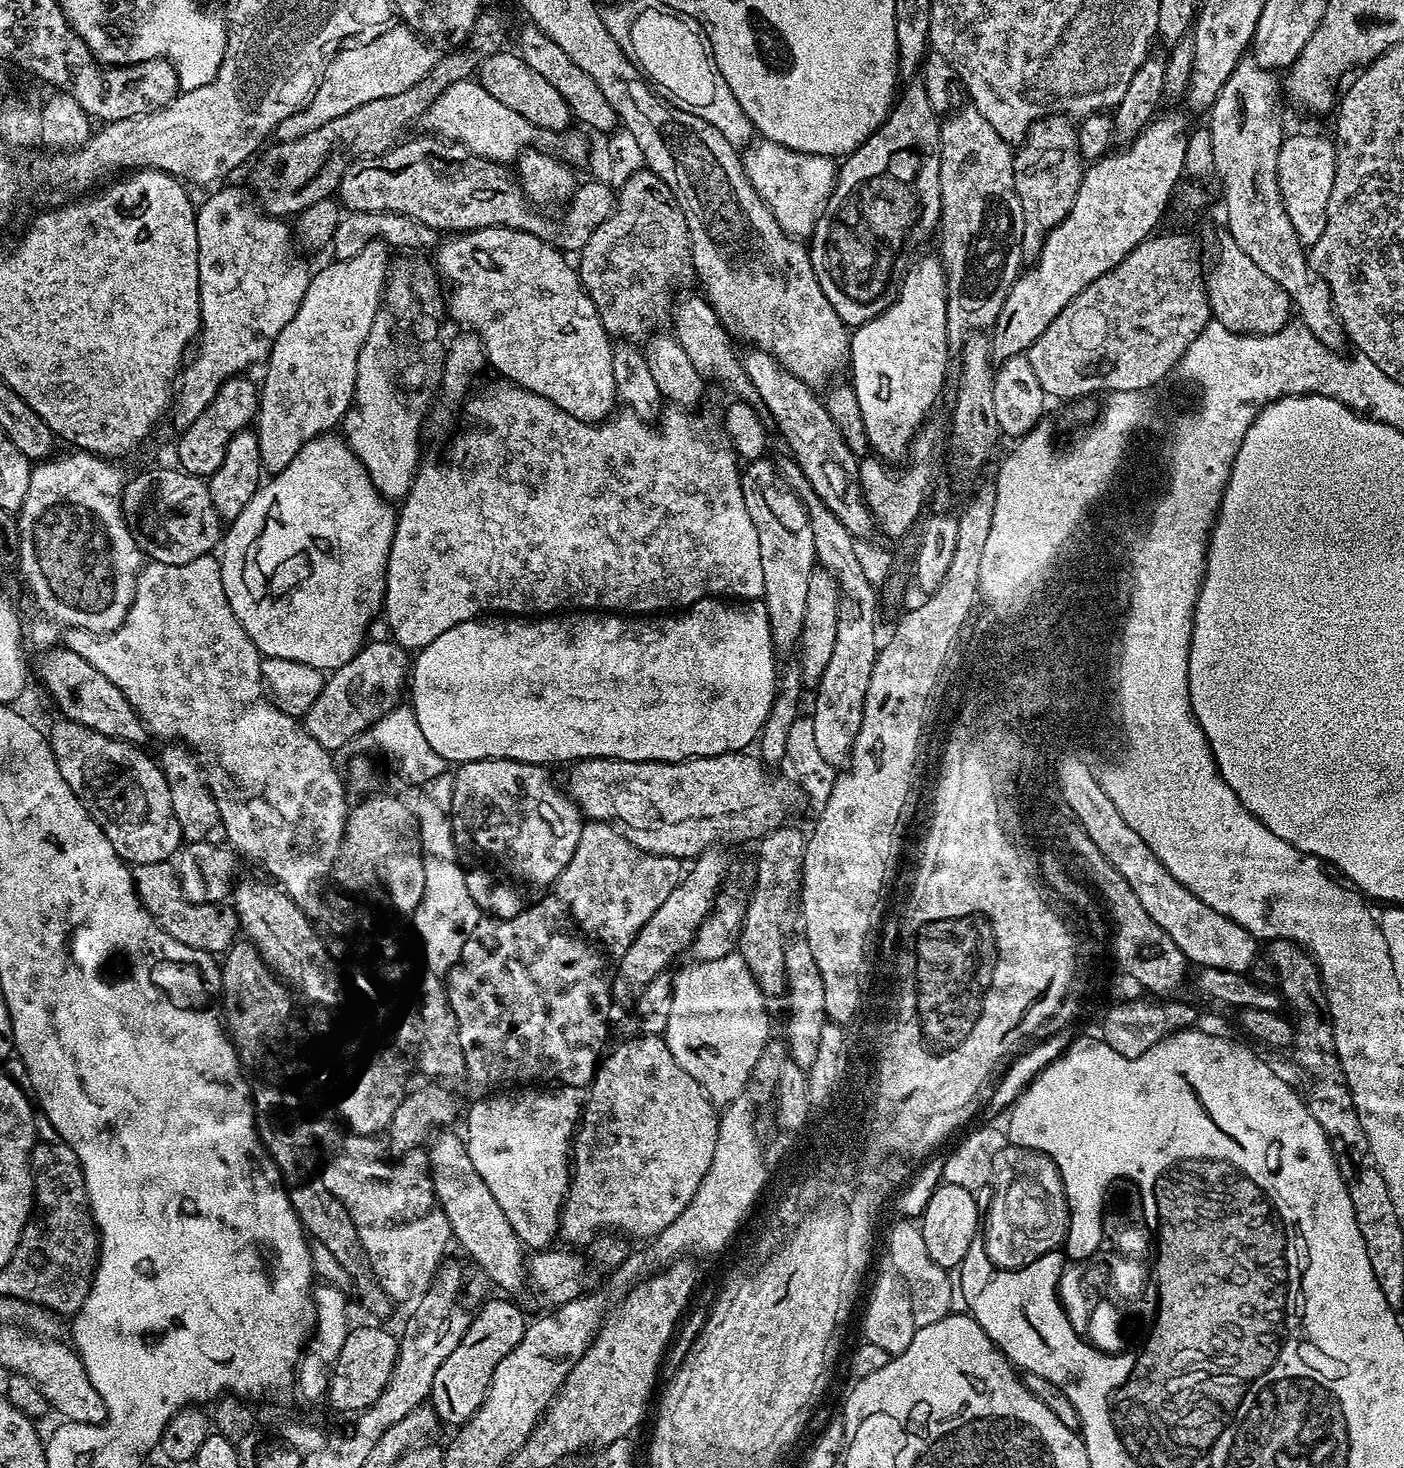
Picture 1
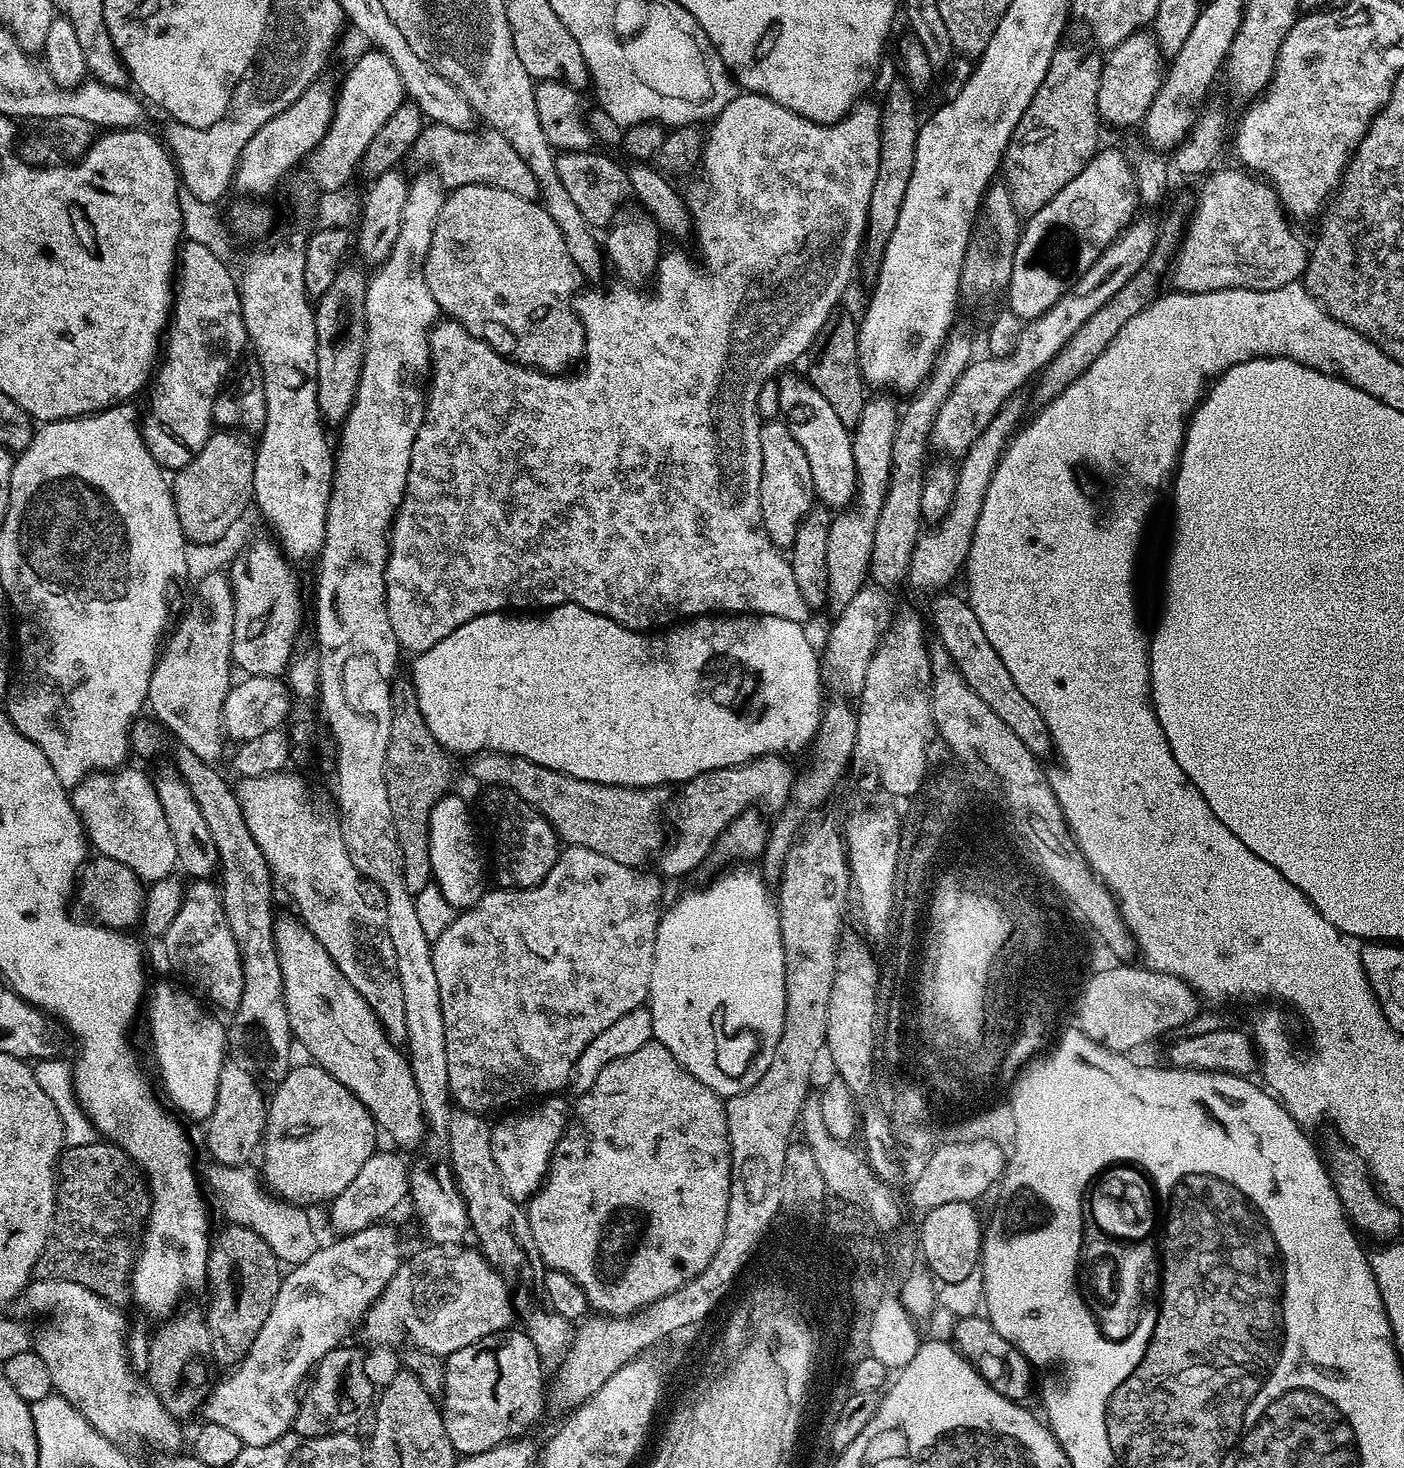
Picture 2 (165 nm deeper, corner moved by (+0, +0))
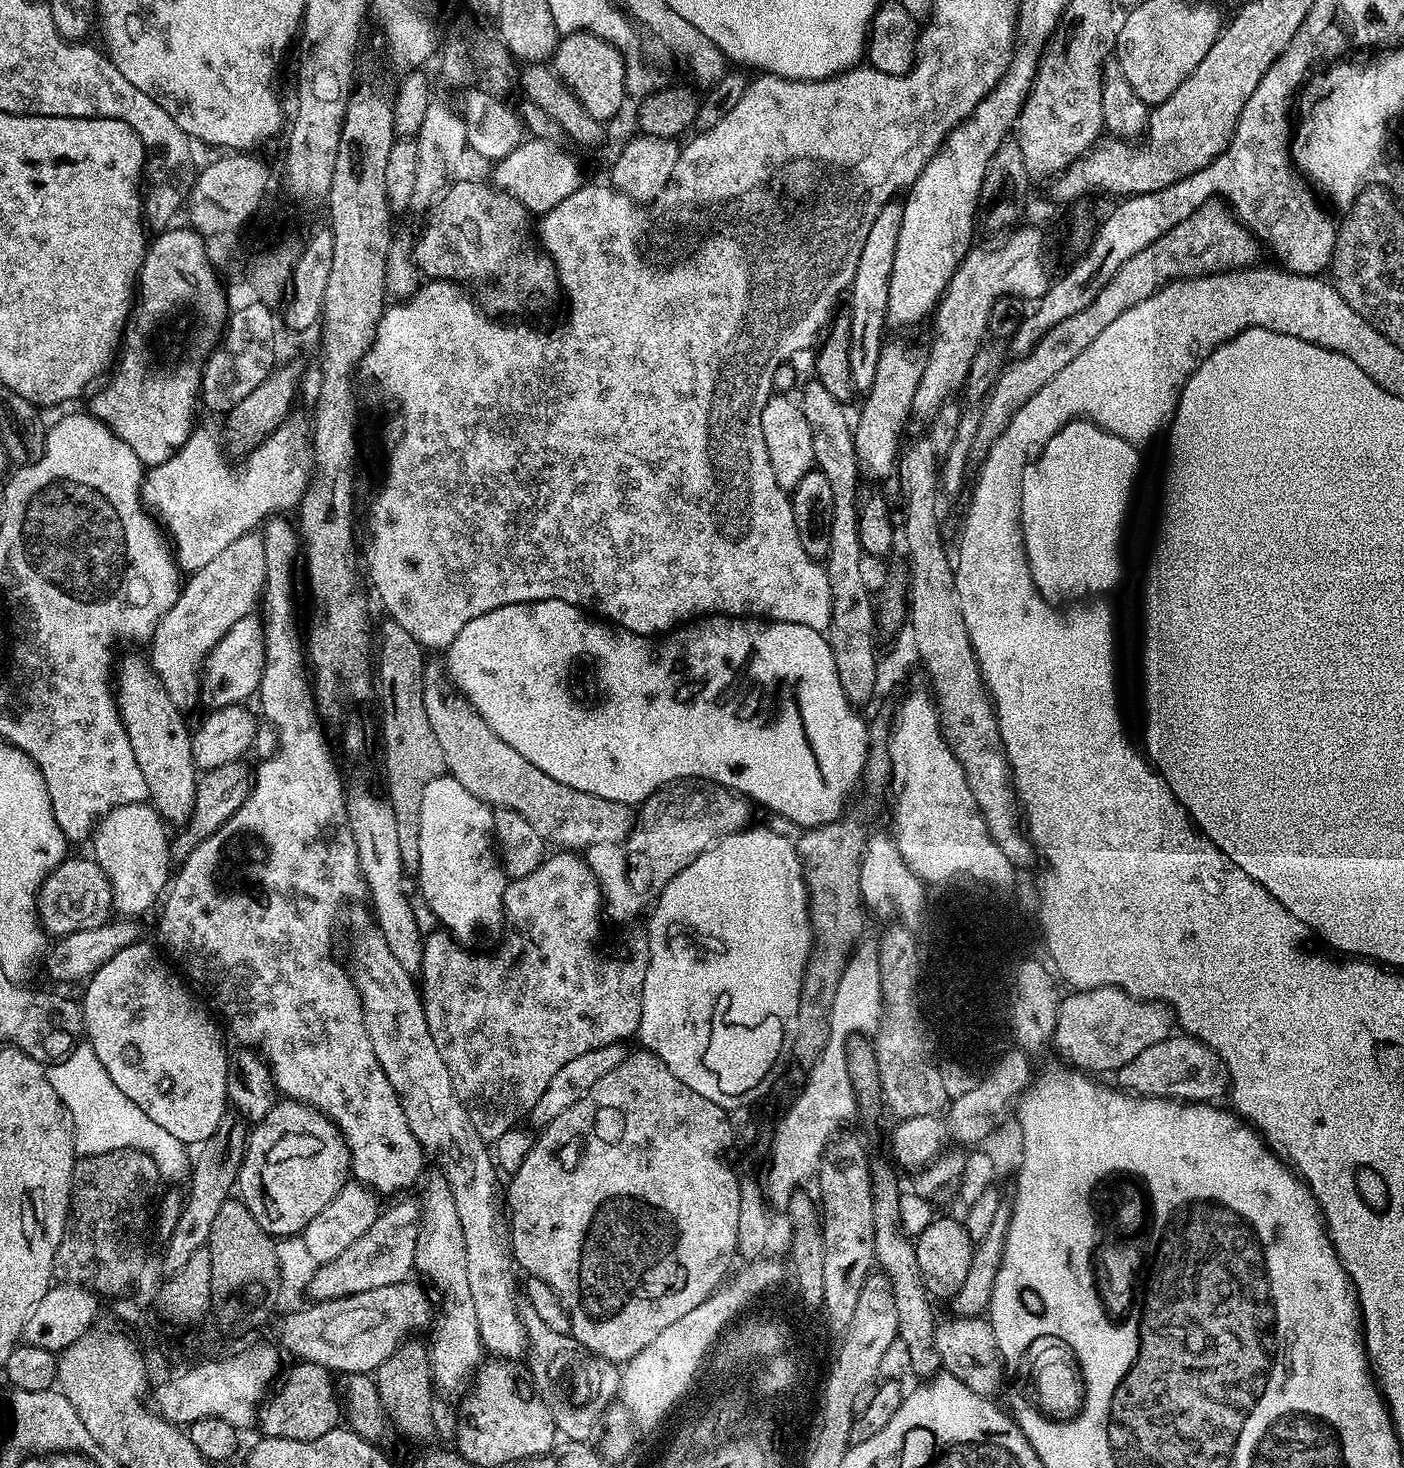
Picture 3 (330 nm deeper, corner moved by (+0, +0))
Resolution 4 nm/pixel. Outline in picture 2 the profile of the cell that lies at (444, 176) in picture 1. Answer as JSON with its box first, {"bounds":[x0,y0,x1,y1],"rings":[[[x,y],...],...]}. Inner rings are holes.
{"bounds":[411,123,538,197],"rings":[[[429,123],[422,130],[418,142],[414,142],[411,155],[420,166],[427,166],[439,176],[445,189],[461,188],[464,184],[489,184],[502,190],[510,190],[519,196],[535,197],[538,192],[536,178],[530,166],[522,160],[518,150],[506,142],[502,133],[495,130],[476,132],[461,130],[446,124]]]}

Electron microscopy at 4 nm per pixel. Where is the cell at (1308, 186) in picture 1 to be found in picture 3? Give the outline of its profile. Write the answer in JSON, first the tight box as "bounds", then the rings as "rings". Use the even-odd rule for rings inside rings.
{"bounds":[1124,207,1258,307],"rings":[[[1201,207],[1189,220],[1182,223],[1155,244],[1134,255],[1124,264],[1128,274],[1127,307],[1138,306],[1146,298],[1156,295],[1174,280],[1190,280],[1197,276],[1211,276],[1218,272],[1231,272],[1257,263],[1258,240],[1237,220],[1227,207]]]}

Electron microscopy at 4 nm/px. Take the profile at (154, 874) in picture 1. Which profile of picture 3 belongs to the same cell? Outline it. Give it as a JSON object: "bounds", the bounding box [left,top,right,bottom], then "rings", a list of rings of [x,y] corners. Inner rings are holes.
{"bounds":[38,859,114,938],"rings":[[[64,859],[49,876],[44,878],[38,897],[38,915],[45,933],[59,938],[69,936],[78,930],[90,930],[94,926],[109,923],[114,905],[112,903],[112,887],[108,875],[100,869],[95,859]]]}

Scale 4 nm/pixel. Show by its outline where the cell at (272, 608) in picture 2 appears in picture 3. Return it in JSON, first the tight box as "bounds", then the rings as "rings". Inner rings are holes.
{"bounds":[199,614,264,710],"rings":[[[253,614],[234,626],[204,660],[199,677],[199,703],[205,709],[215,710],[231,704],[243,705],[247,696],[255,697],[264,669],[264,625],[259,615]]]}

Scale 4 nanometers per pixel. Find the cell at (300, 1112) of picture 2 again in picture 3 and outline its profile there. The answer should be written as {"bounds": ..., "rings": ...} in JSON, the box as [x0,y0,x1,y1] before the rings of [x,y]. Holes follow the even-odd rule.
{"bounds":[238,1098,352,1238],"rings":[[[287,1098],[276,1102],[273,1108],[269,1110],[269,1113],[259,1120],[253,1128],[247,1133],[247,1148],[244,1151],[244,1161],[241,1162],[240,1166],[238,1181],[239,1199],[244,1201],[244,1205],[250,1210],[250,1214],[254,1214],[254,1219],[258,1222],[258,1226],[262,1226],[262,1230],[266,1230],[272,1237],[283,1238],[303,1233],[304,1227],[314,1218],[318,1218],[318,1214],[323,1208],[330,1206],[334,1194],[338,1194],[338,1190],[342,1190],[342,1186],[349,1183],[352,1155],[348,1153],[348,1144],[344,1140],[344,1135],[336,1127],[336,1123],[328,1119],[317,1108],[312,1108],[308,1104],[300,1104],[297,1100]]]}

